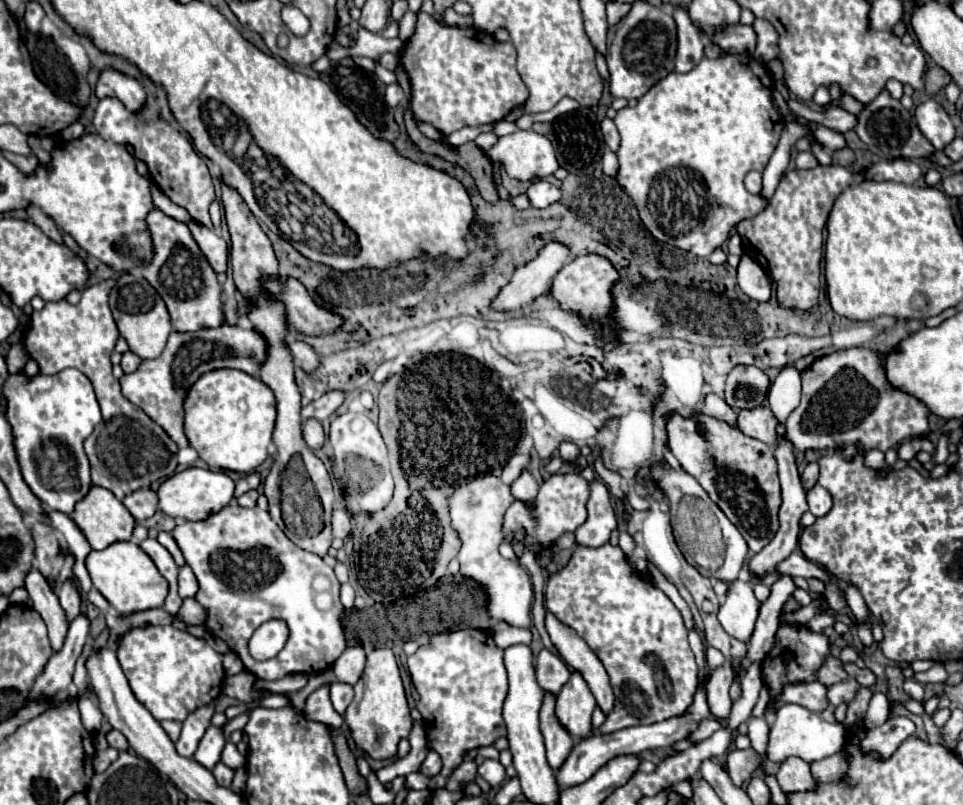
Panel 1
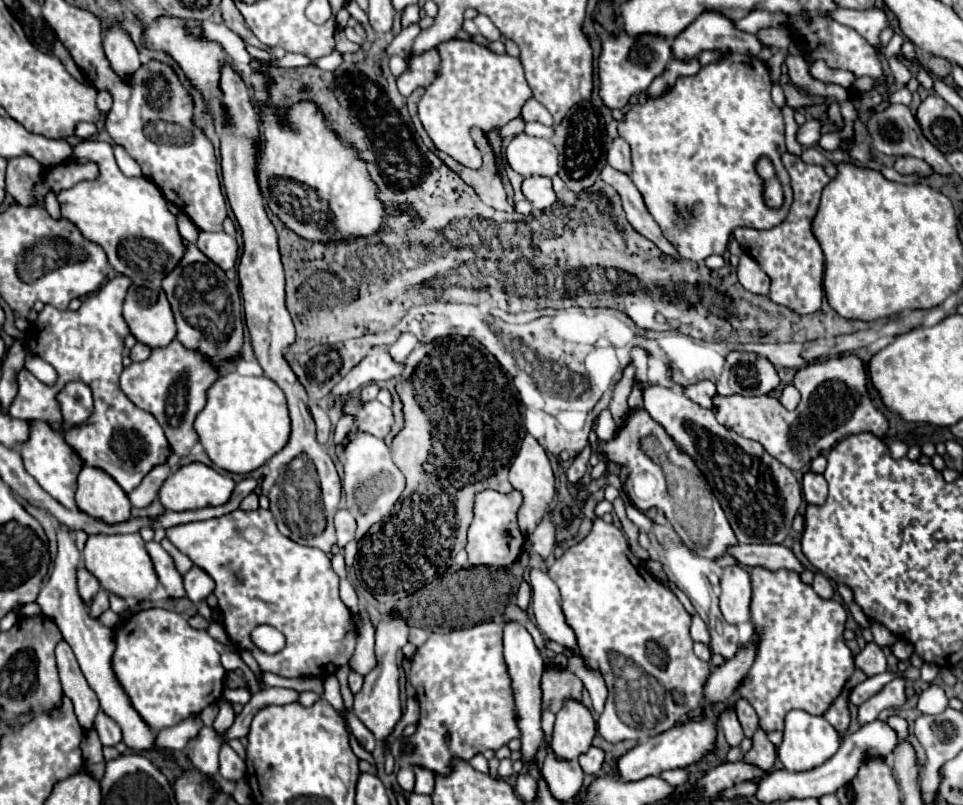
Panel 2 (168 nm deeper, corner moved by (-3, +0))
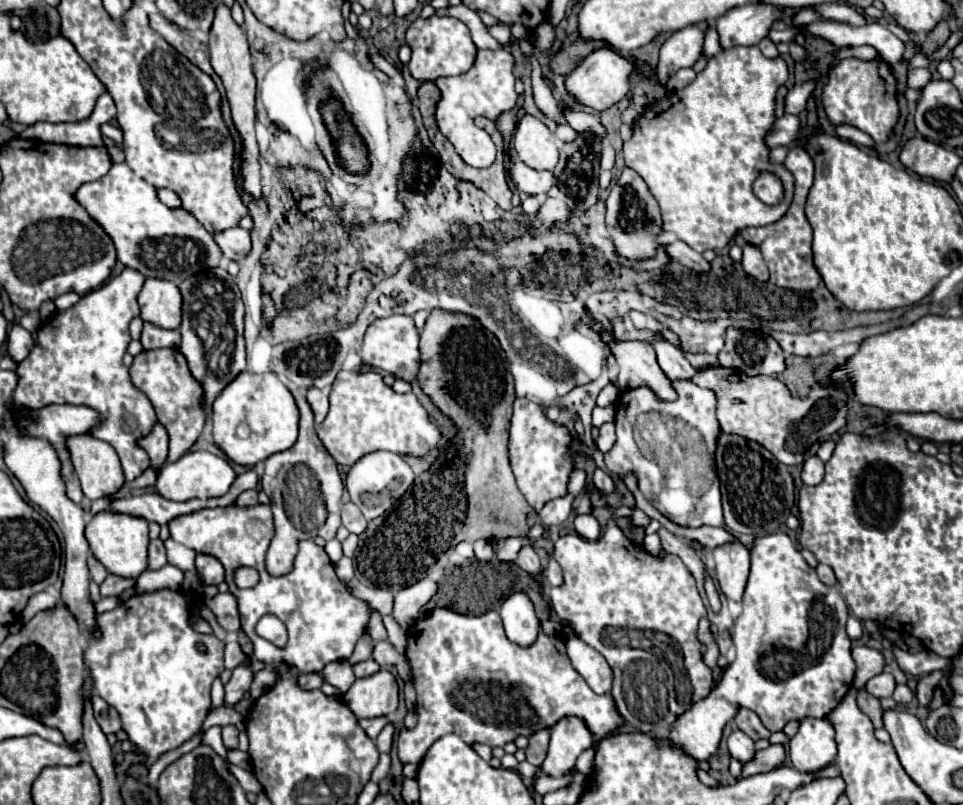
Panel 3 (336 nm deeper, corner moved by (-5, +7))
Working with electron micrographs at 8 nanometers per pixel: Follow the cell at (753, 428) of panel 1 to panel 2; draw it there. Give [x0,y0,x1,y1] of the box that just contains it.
[715,355,889,469]

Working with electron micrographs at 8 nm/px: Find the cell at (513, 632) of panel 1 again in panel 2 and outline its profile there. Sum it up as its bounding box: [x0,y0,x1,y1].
[549,643,607,713]

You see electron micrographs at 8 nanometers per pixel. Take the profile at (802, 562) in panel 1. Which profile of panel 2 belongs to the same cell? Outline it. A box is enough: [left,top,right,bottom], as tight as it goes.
[727,543,803,573]

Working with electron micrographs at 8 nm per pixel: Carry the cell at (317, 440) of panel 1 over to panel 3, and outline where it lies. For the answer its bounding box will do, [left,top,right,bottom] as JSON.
[307,390,329,424]

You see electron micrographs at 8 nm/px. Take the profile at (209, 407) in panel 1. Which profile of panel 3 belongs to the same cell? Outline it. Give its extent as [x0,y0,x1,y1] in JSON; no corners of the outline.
[211,372,299,466]

